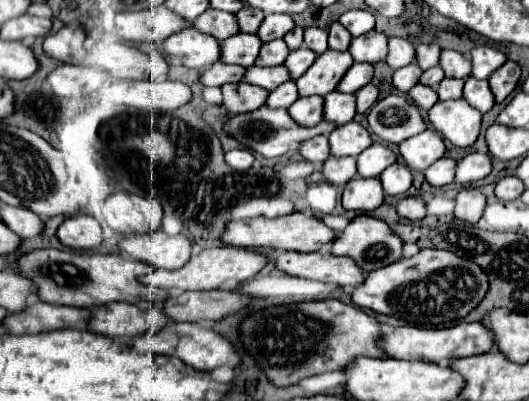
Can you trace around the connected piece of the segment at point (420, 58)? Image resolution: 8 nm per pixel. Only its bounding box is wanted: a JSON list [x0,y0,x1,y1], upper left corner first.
[417,42,441,70]

